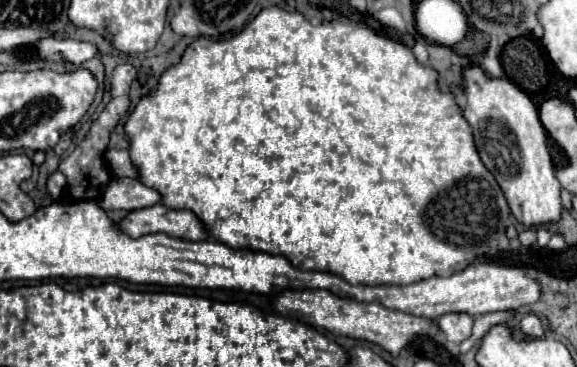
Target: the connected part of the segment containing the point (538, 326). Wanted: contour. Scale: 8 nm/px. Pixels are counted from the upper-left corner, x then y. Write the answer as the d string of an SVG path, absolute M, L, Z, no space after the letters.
M528 314L528 316L524 316L522 322L520 322L520 332L522 332L524 336L542 338L542 336L544 336L544 326L542 326L542 322L540 322L536 316Z

